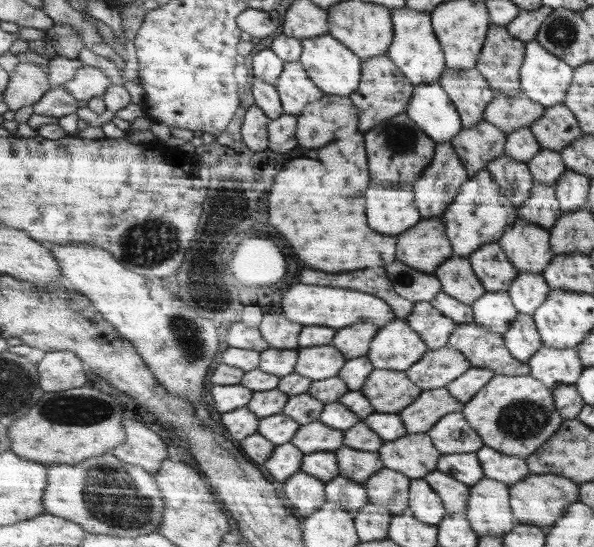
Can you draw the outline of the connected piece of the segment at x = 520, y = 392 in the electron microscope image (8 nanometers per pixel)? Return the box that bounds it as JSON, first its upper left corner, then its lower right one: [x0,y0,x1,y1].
[462,374,564,459]

